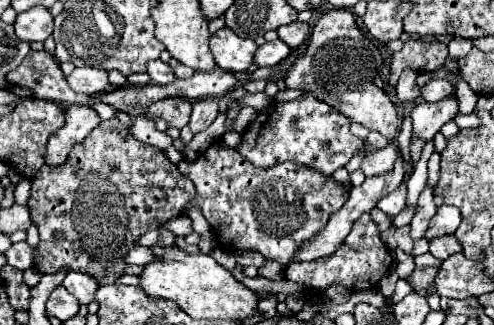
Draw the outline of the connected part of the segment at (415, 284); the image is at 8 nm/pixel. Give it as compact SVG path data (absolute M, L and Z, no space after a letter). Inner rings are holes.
M430 266L428 268L416 268L414 274L408 278L408 282L416 292L426 296L426 286L434 282L436 274L438 274L438 268L430 268Z

